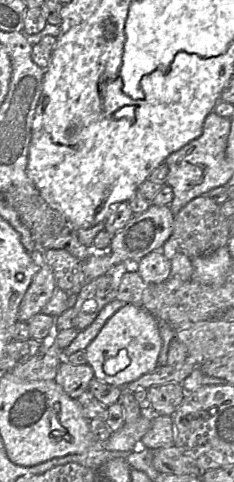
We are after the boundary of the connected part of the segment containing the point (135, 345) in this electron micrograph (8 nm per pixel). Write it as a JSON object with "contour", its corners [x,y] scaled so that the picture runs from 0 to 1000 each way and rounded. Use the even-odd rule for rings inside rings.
{"contour":[[[538,629],[462,662],[363,734],[415,788],[526,805],[679,759],[688,720],[679,666],[603,633]]]}

